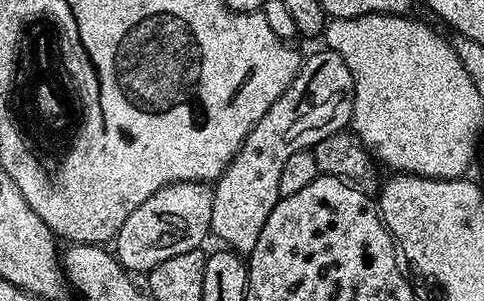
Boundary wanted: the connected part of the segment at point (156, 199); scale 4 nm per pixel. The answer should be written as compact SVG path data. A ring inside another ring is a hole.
M175 182L164 186L126 216L126 224L122 224L114 239L114 257L133 275L147 275L148 271L158 268L162 260L201 249L205 245L204 237L209 237L212 228L211 215L212 186L209 183Z

